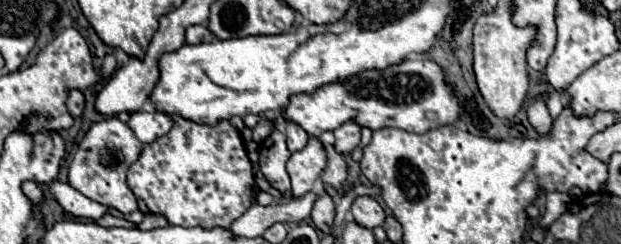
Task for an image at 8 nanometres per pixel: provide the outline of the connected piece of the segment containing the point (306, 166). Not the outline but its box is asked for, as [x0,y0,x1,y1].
[287,138,327,198]

